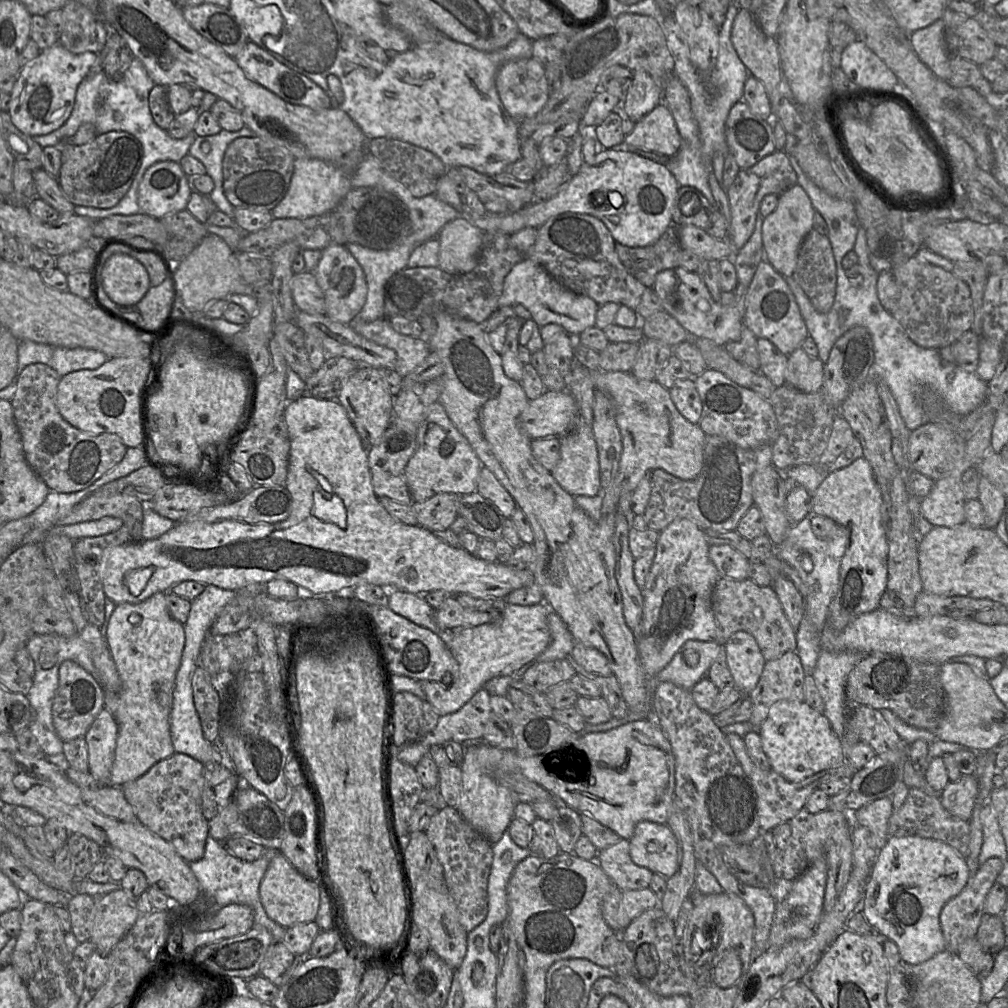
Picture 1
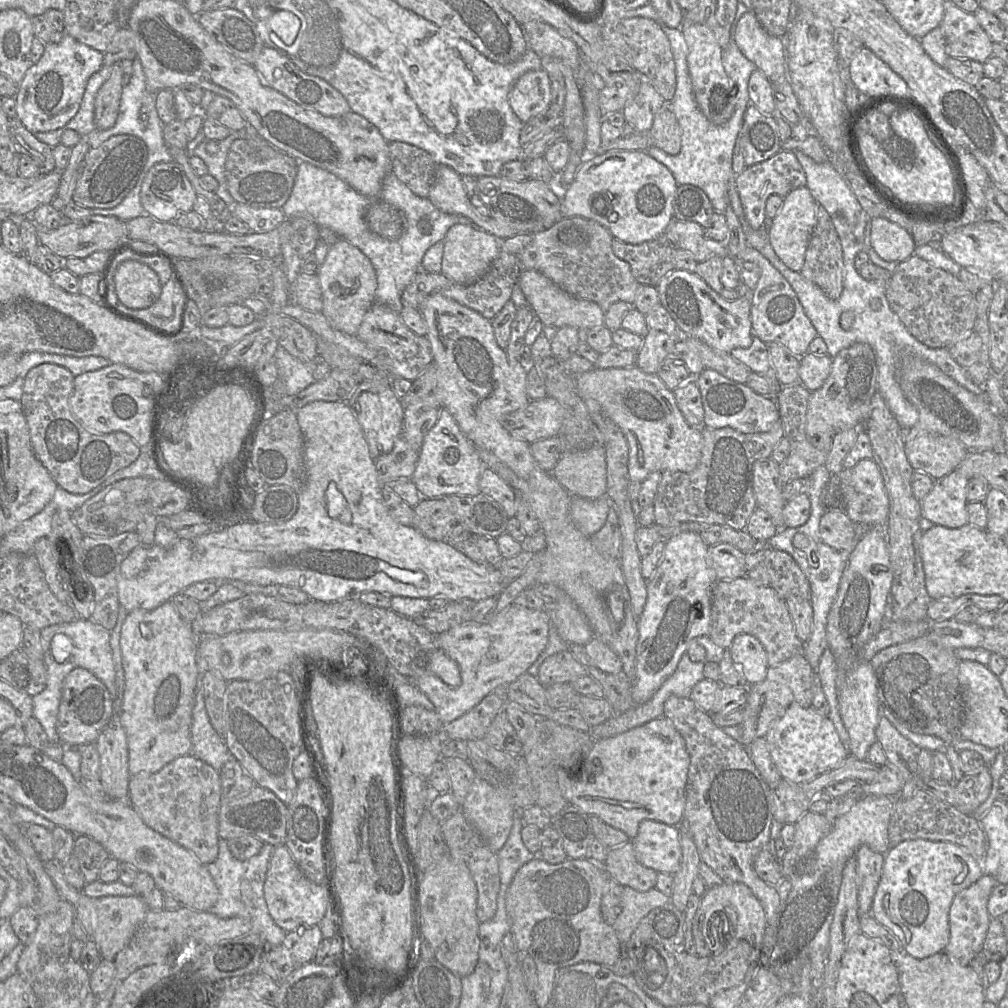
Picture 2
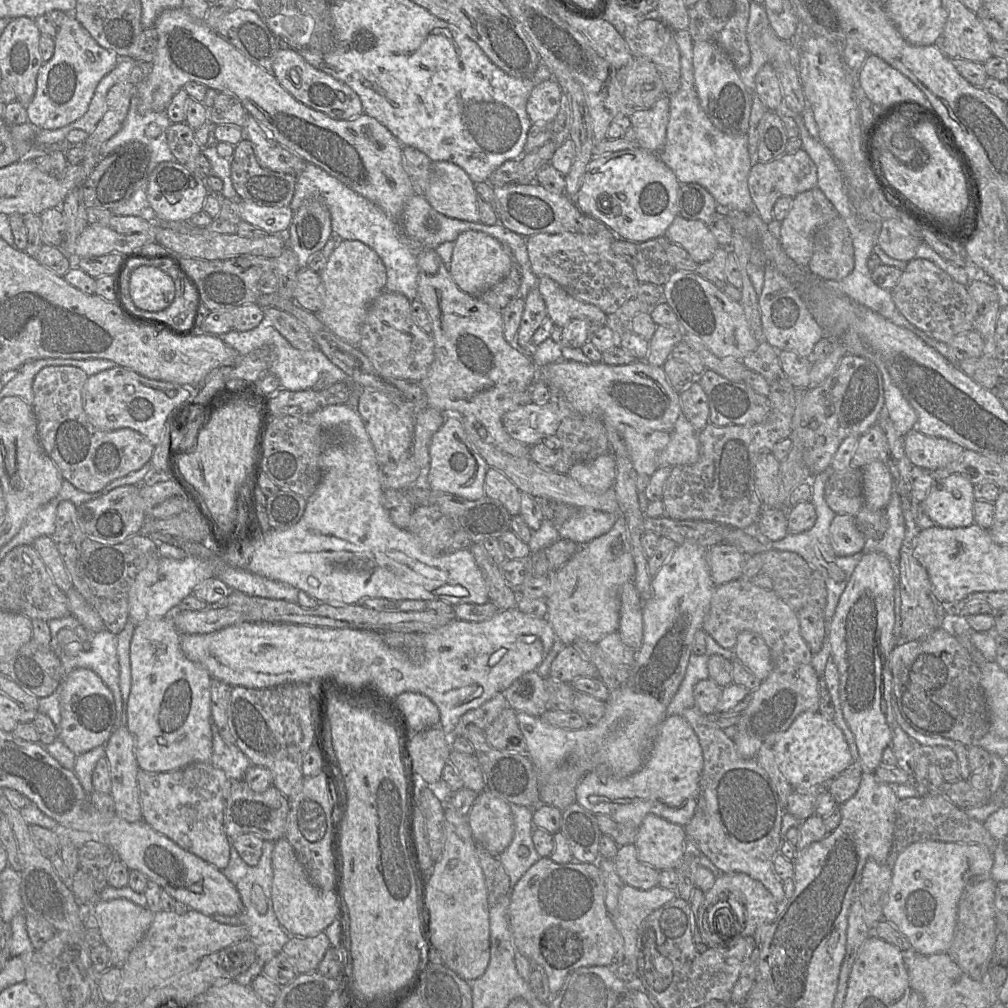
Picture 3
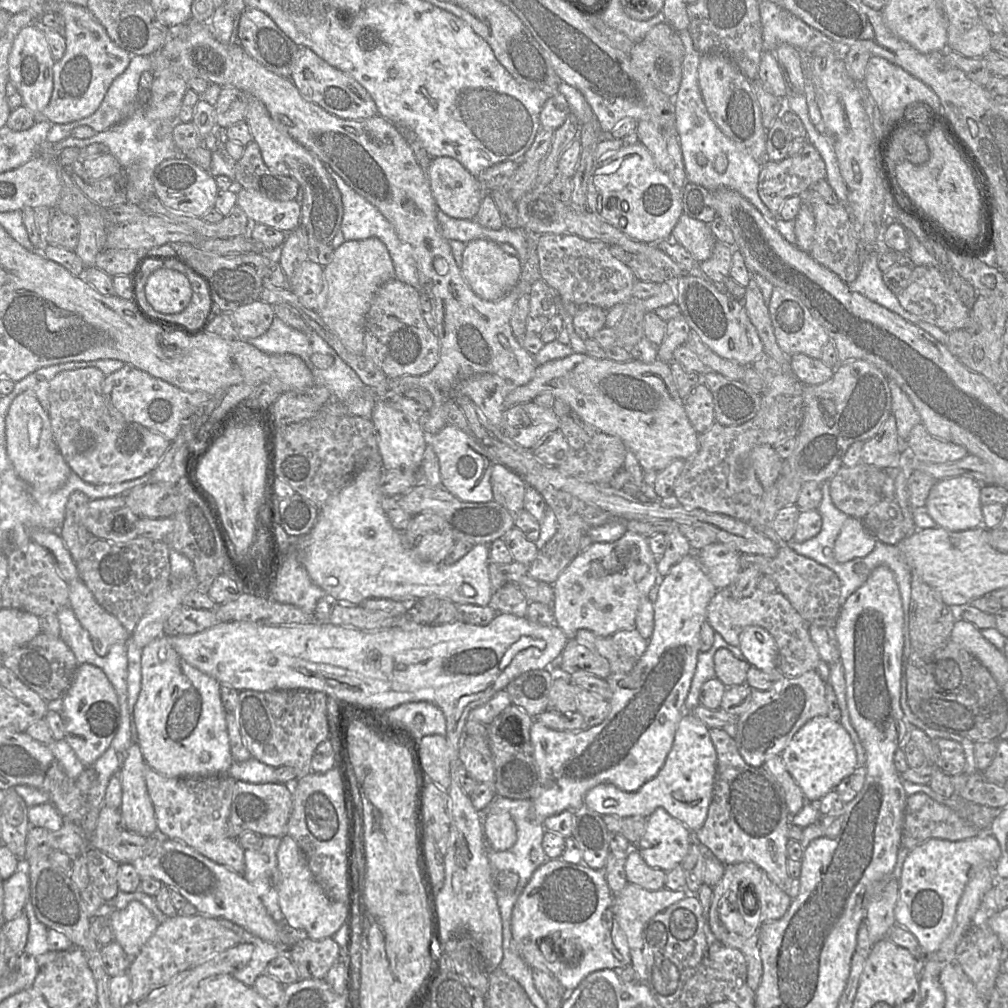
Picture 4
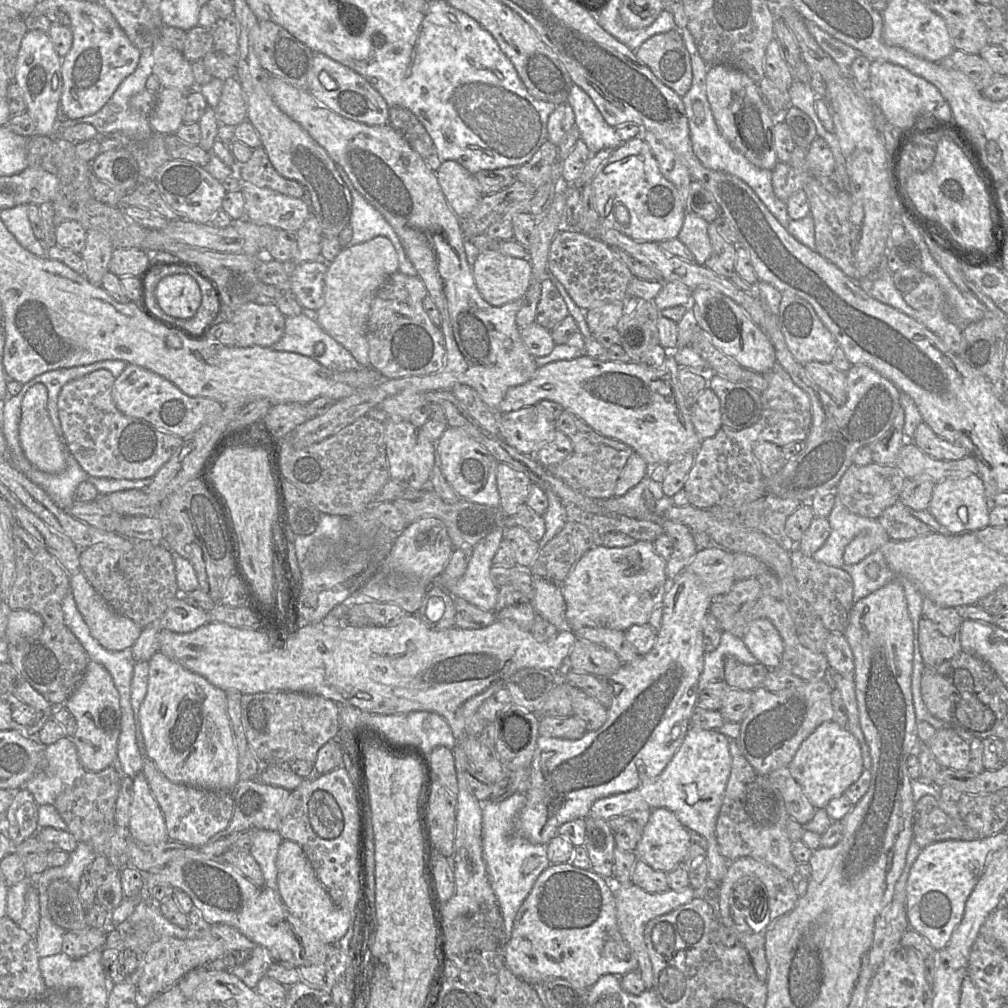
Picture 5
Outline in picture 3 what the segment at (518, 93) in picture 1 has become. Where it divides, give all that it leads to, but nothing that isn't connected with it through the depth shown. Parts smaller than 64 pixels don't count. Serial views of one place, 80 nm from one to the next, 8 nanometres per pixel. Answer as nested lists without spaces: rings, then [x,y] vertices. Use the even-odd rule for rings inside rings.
[[[553,78],[536,85],[526,104],[531,122],[552,121],[559,111],[561,95],[562,89]]]

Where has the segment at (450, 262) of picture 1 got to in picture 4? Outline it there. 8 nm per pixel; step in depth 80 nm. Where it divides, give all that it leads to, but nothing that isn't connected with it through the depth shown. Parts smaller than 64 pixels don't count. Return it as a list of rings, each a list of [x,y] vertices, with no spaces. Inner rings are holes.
[[[476,239],[465,244],[460,270],[476,295],[487,301],[497,301],[518,284],[522,274],[522,263],[517,256],[503,252],[498,243],[486,239]]]

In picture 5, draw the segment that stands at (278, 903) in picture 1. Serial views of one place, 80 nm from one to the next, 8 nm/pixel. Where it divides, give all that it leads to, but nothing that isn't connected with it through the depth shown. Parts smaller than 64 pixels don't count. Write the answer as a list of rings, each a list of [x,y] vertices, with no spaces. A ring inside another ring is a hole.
[[[283,840],[277,854],[277,892],[288,911],[307,927],[318,933],[326,943],[337,943],[348,931],[350,914],[337,907],[317,879],[303,849],[291,840]]]

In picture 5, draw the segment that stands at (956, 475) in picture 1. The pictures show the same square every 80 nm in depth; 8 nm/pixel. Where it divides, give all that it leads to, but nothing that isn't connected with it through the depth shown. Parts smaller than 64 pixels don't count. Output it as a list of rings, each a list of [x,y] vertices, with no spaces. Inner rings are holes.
[[[978,474],[946,478],[935,484],[928,511],[950,534],[973,533],[989,526],[987,495]]]

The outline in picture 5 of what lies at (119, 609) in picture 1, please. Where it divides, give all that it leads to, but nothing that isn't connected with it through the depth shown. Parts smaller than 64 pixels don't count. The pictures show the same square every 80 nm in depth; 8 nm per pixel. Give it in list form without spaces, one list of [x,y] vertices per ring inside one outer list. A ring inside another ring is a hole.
[[[156,652],[148,661],[147,692],[139,709],[145,757],[170,781],[206,790],[233,791],[239,780],[238,754],[227,714],[225,691],[201,675]]]

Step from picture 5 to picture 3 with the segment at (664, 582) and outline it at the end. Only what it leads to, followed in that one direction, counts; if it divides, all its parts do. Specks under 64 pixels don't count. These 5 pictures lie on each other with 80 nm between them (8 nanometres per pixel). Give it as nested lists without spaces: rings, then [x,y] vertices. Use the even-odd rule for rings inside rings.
[[[617,516],[609,532],[594,538],[585,545],[580,545],[573,557],[549,576],[546,619],[553,628],[557,639],[564,645],[571,645],[577,639],[597,643],[604,636],[617,632],[620,619],[620,588],[624,583],[632,581],[634,574],[635,563],[629,532],[624,519]]]

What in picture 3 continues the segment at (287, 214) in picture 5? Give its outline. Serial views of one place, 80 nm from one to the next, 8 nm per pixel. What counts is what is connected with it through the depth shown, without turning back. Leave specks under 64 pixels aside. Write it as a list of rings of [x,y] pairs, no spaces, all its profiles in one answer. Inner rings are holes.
[[[239,197],[237,206],[242,221],[256,226],[268,234],[286,232],[294,215],[294,211],[289,206],[260,206]]]

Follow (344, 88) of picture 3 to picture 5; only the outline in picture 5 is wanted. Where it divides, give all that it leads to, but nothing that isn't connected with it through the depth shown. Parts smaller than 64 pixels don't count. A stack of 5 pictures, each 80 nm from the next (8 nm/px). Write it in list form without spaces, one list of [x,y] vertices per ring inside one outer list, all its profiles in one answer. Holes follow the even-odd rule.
[[[320,52],[313,53],[313,66],[308,77],[307,91],[319,103],[340,116],[366,125],[380,126],[389,123],[389,105],[363,76]]]

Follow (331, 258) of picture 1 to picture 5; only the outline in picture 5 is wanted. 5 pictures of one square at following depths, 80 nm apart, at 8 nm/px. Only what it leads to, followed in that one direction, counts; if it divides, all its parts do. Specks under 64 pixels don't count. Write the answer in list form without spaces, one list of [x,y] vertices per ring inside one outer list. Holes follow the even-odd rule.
[[[377,236],[367,242],[348,245],[328,264],[324,278],[324,302],[316,311],[316,322],[335,341],[346,348],[361,366],[369,365],[369,345],[367,341],[367,321],[372,300],[377,289],[392,274],[399,272],[397,252],[391,241]]]

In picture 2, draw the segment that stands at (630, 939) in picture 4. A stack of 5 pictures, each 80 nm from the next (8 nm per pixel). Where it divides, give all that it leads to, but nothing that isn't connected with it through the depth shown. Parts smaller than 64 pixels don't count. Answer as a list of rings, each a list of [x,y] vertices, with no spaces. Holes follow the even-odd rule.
[[[623,887],[621,912],[612,925],[622,946],[622,956],[625,956],[625,947],[641,919],[651,910],[663,906],[669,901],[670,896],[655,887],[647,891]]]

